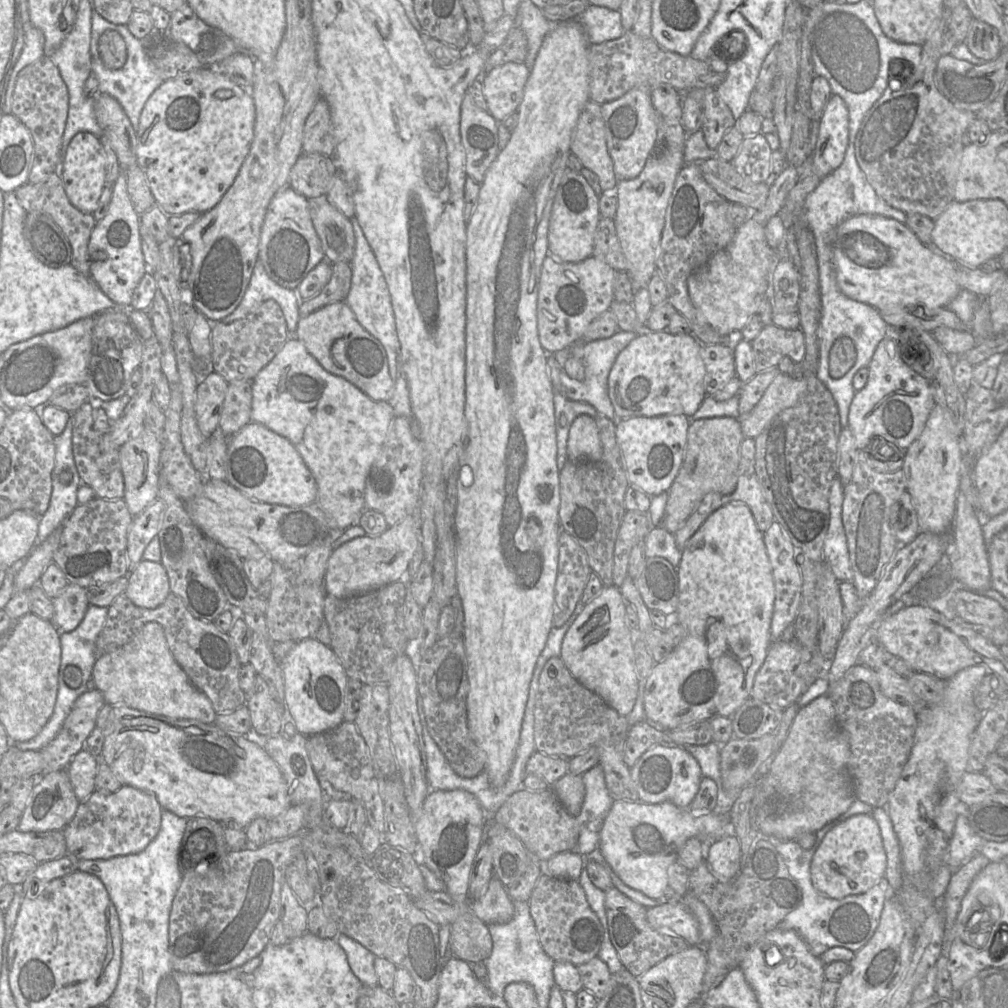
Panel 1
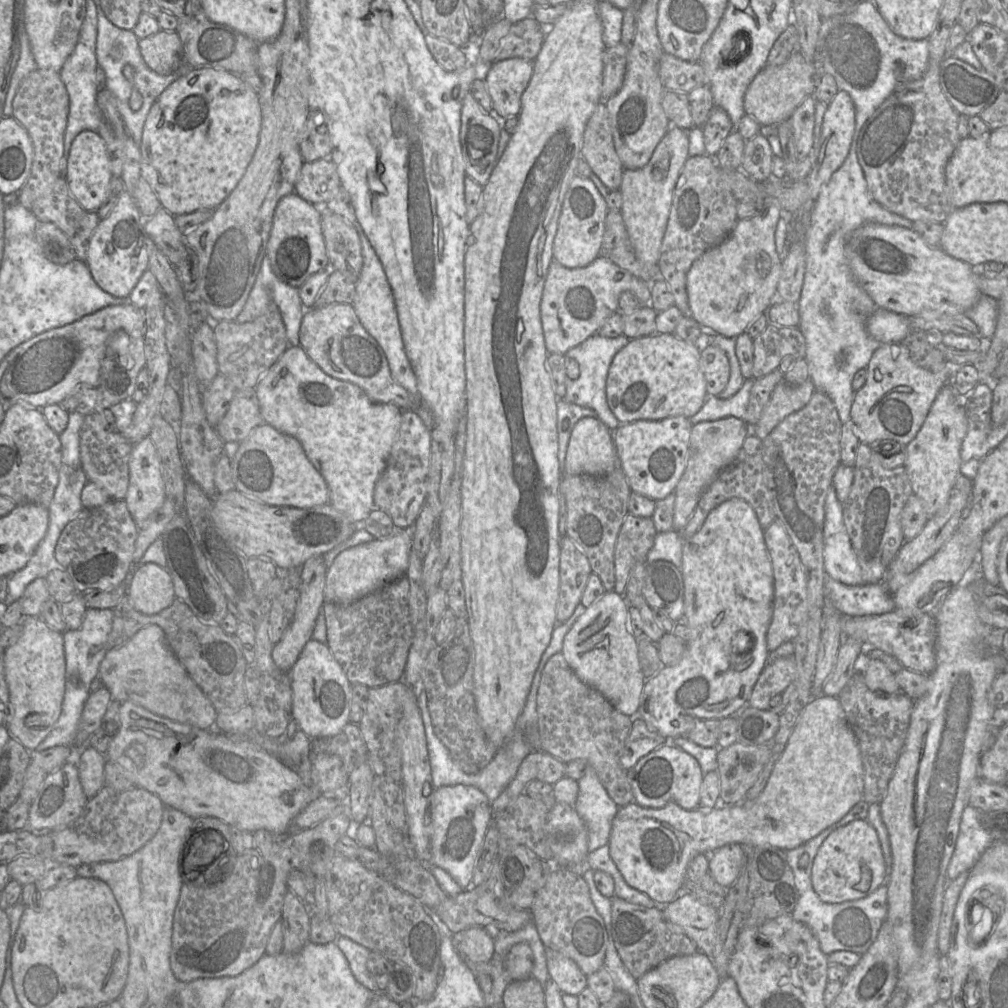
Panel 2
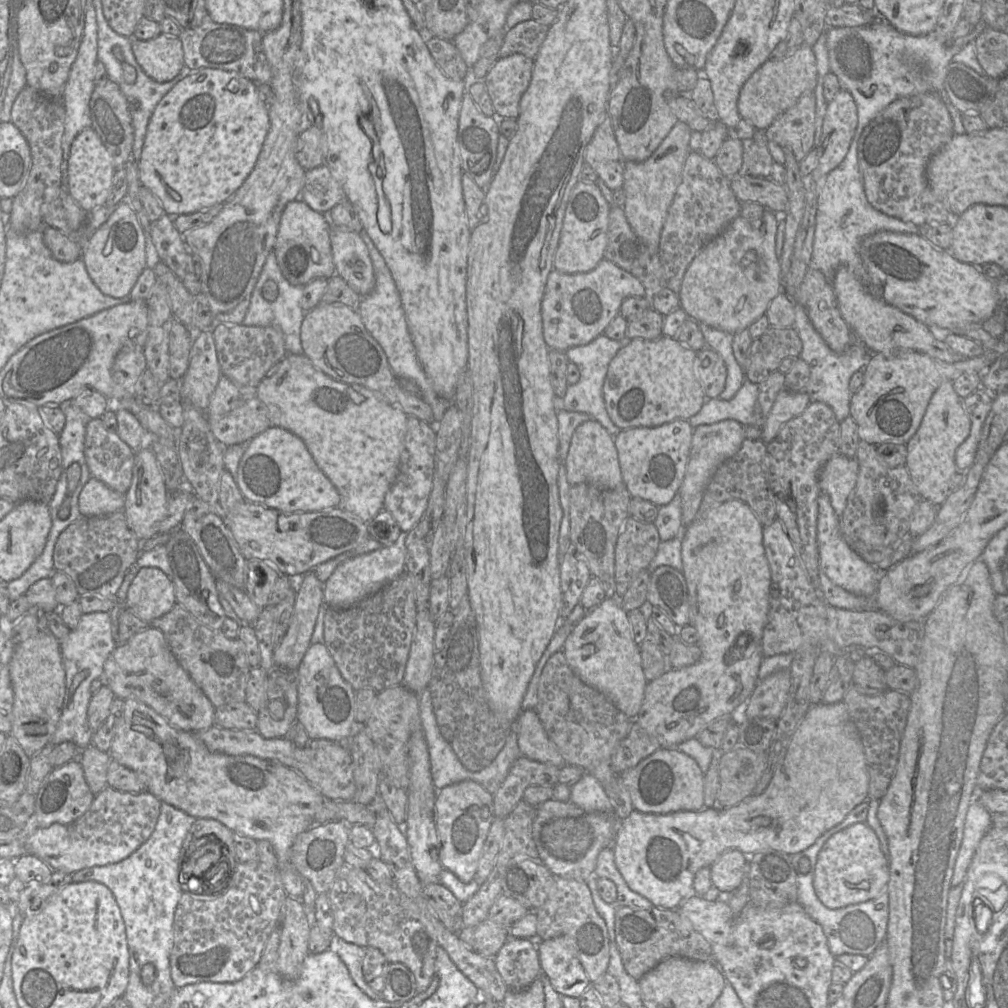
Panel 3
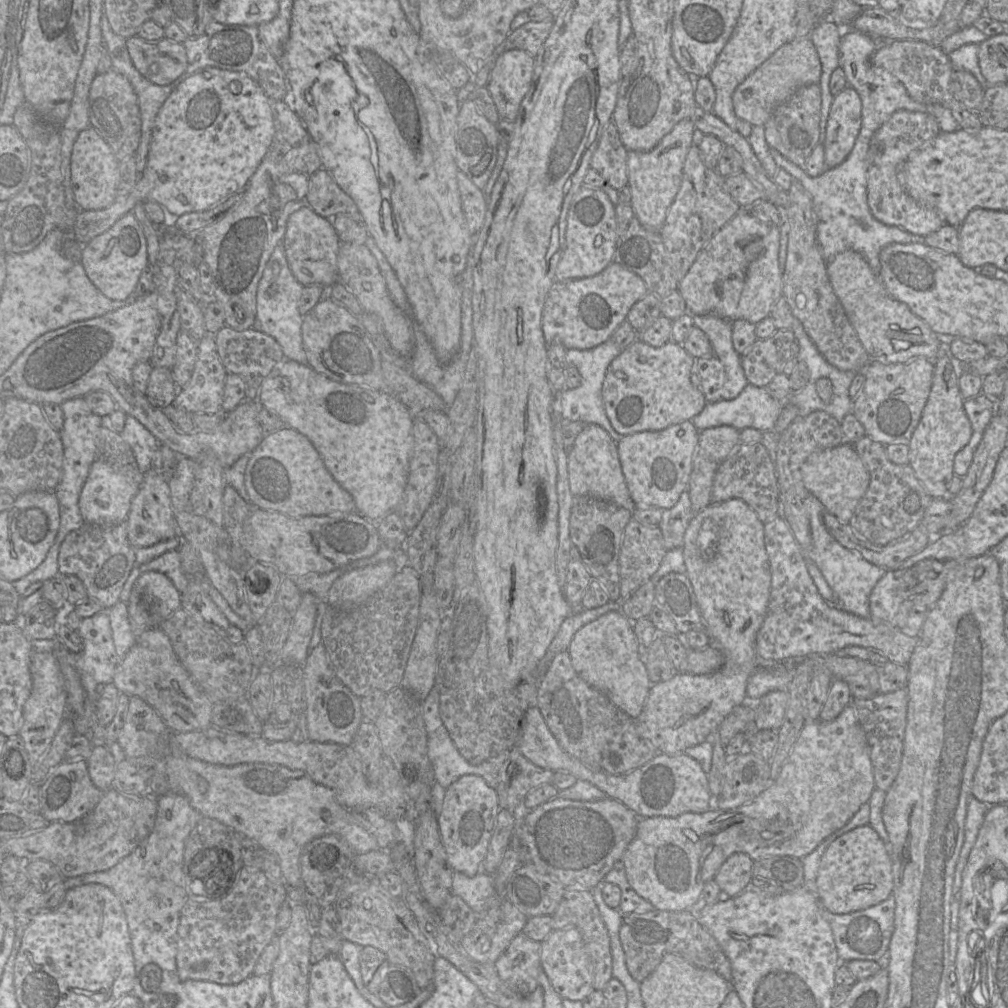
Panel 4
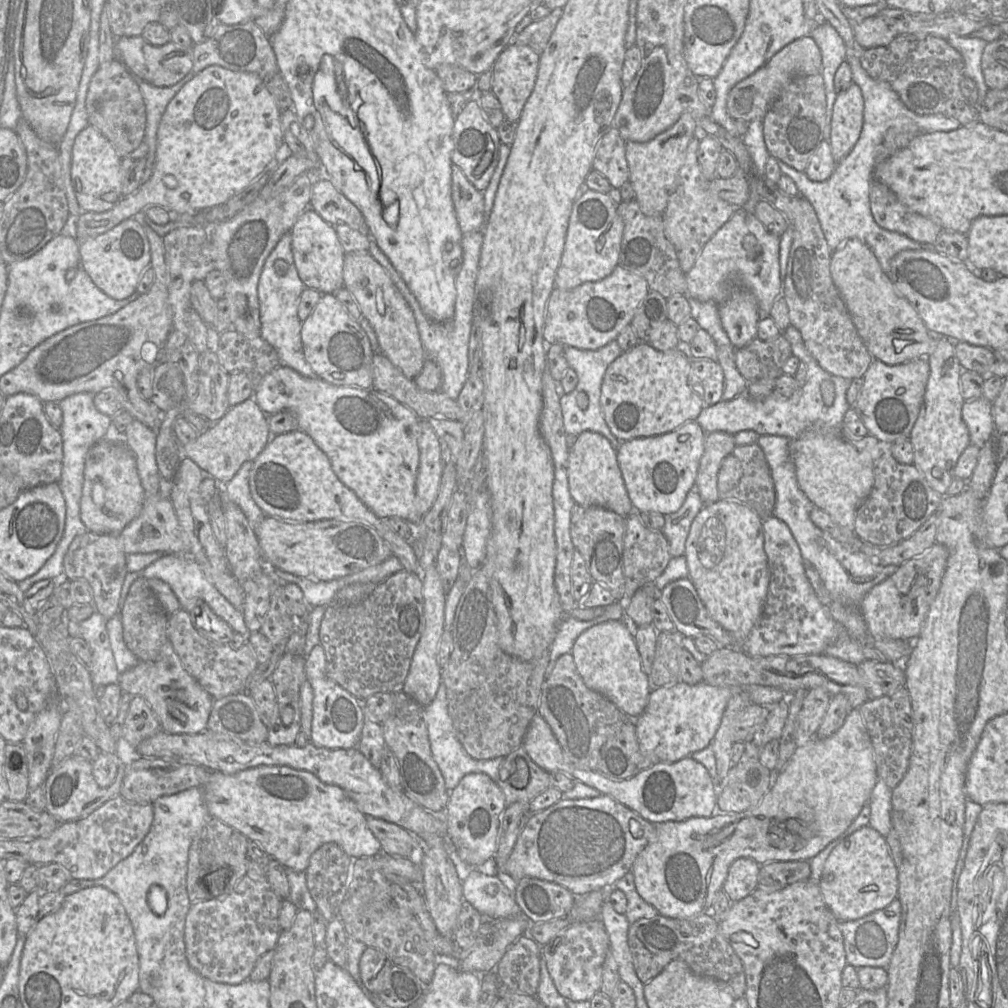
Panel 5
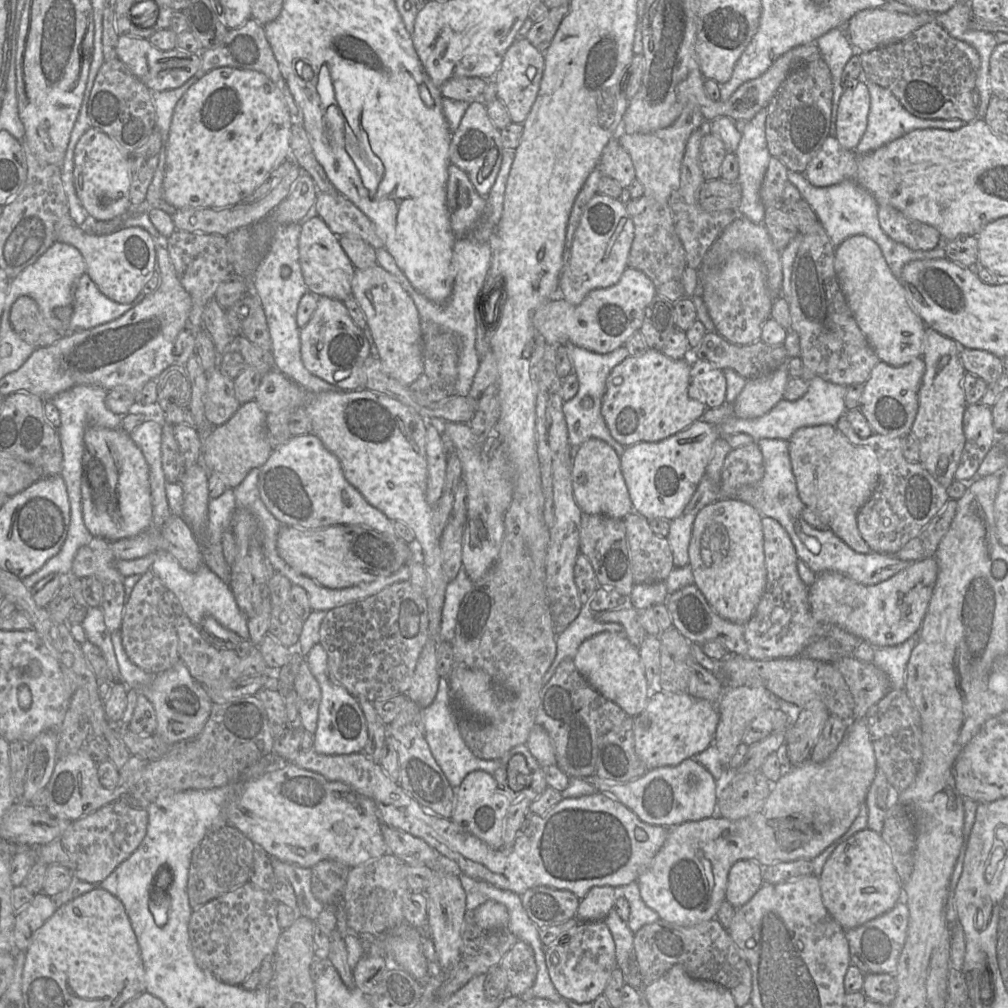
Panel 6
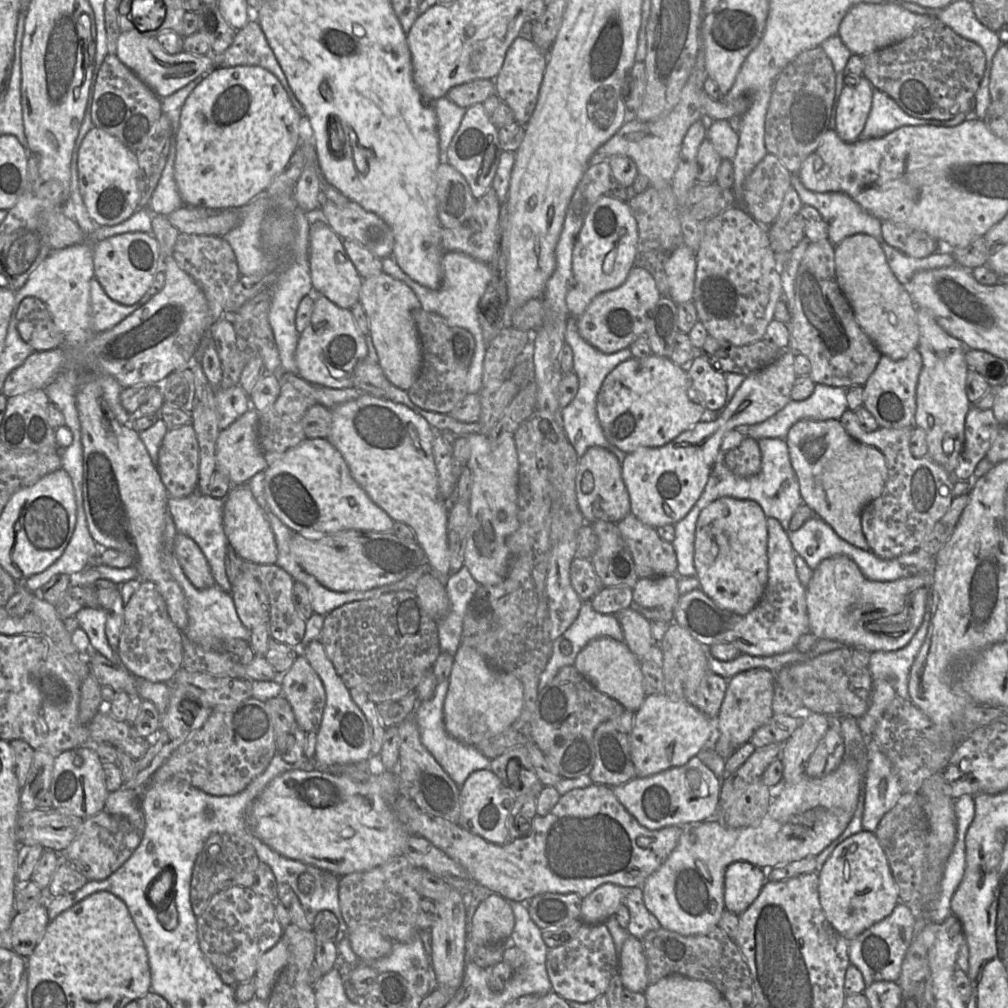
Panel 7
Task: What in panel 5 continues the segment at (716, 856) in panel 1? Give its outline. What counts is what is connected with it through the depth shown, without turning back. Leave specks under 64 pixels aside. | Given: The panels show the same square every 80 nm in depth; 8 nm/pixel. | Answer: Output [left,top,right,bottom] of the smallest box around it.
[723,857,760,902]

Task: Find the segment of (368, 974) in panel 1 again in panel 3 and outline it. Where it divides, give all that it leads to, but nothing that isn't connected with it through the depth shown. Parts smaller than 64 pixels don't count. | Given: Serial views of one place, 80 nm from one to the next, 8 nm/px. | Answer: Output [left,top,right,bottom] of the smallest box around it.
[331,936,382,1000]

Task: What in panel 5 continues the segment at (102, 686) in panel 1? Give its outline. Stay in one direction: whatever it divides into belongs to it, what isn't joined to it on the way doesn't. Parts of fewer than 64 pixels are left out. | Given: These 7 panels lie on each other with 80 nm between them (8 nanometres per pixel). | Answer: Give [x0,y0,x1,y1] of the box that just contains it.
[117,641,214,734]

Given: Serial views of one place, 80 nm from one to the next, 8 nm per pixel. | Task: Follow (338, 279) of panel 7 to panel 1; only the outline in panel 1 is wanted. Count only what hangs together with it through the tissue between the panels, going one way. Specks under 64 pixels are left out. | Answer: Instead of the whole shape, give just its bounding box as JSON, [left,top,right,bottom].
[258,185,325,290]

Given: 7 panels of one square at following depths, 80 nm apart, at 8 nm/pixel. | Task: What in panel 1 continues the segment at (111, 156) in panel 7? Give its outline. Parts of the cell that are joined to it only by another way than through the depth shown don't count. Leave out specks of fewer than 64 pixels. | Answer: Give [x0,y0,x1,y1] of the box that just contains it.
[59,132,105,214]

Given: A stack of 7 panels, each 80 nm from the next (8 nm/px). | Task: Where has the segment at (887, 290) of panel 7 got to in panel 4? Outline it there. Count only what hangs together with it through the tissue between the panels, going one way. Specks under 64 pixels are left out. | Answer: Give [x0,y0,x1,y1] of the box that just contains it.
[827,250,941,363]

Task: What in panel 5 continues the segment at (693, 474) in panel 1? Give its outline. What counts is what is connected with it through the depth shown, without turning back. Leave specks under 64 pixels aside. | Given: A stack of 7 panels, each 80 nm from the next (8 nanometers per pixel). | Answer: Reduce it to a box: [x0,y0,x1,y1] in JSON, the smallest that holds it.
[695,432,736,505]

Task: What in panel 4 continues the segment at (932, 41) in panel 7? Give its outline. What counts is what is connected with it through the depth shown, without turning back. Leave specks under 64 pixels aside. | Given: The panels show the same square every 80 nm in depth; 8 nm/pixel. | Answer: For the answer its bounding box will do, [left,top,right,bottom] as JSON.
[870,40,983,130]

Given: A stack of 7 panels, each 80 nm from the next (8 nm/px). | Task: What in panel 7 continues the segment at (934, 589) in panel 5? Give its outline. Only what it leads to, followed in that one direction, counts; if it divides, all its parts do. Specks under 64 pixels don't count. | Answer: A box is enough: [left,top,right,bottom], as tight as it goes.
[806,555,931,652]

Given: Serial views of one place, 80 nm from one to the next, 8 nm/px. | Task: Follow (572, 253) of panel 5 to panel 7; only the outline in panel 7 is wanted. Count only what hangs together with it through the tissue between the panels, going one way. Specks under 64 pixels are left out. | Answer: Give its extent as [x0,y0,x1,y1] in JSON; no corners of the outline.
[566,195,637,317]

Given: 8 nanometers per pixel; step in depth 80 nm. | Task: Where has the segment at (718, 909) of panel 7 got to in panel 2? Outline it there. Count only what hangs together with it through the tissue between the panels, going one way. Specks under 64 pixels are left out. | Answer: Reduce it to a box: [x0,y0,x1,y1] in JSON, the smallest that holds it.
[608,695,864,906]

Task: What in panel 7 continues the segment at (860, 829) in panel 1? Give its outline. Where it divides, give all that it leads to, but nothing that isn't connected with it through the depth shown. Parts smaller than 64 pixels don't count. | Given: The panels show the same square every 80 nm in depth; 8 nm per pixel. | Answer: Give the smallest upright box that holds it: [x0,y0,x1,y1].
[818,830,900,941]

